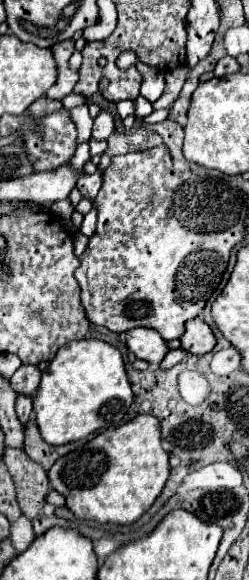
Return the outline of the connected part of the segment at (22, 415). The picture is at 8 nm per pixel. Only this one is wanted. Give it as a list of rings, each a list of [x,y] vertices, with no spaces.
[[[18,396],[18,400],[16,400],[16,414],[18,414],[18,420],[22,422],[22,426],[28,426],[30,412],[32,412],[30,396]]]

